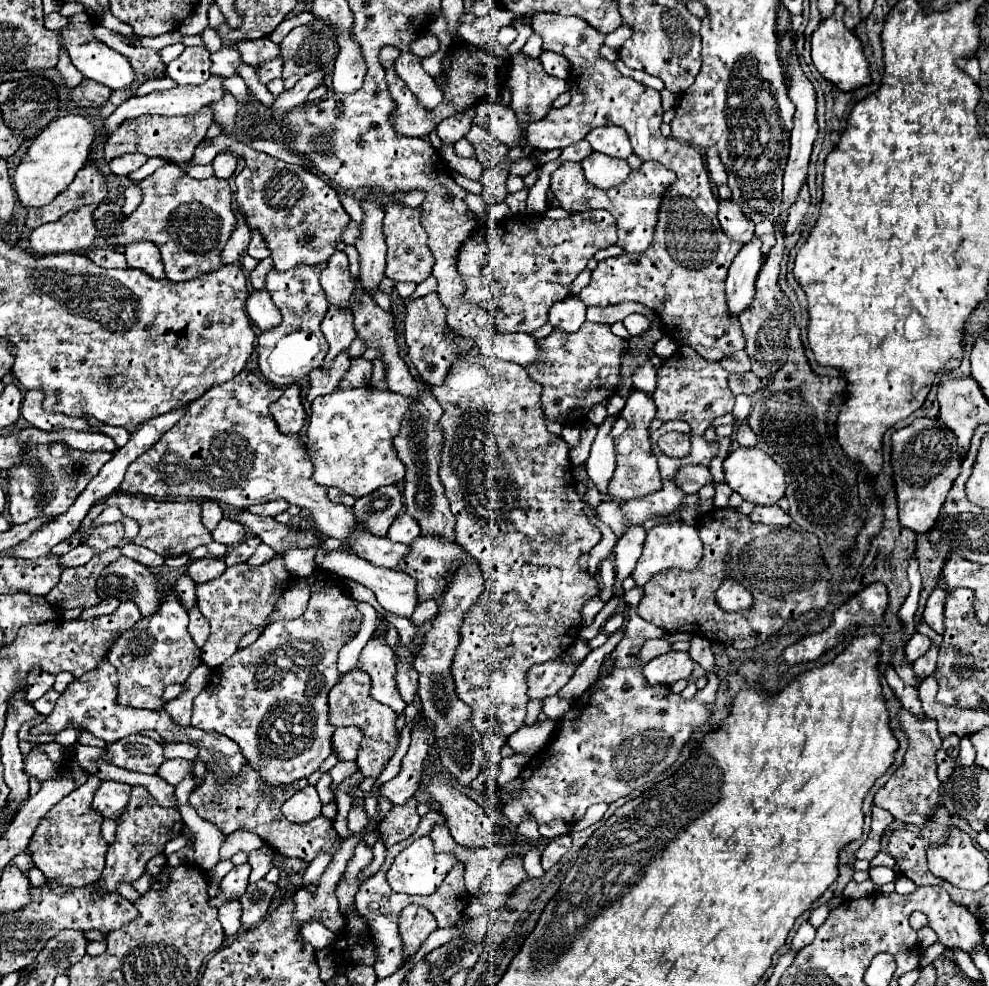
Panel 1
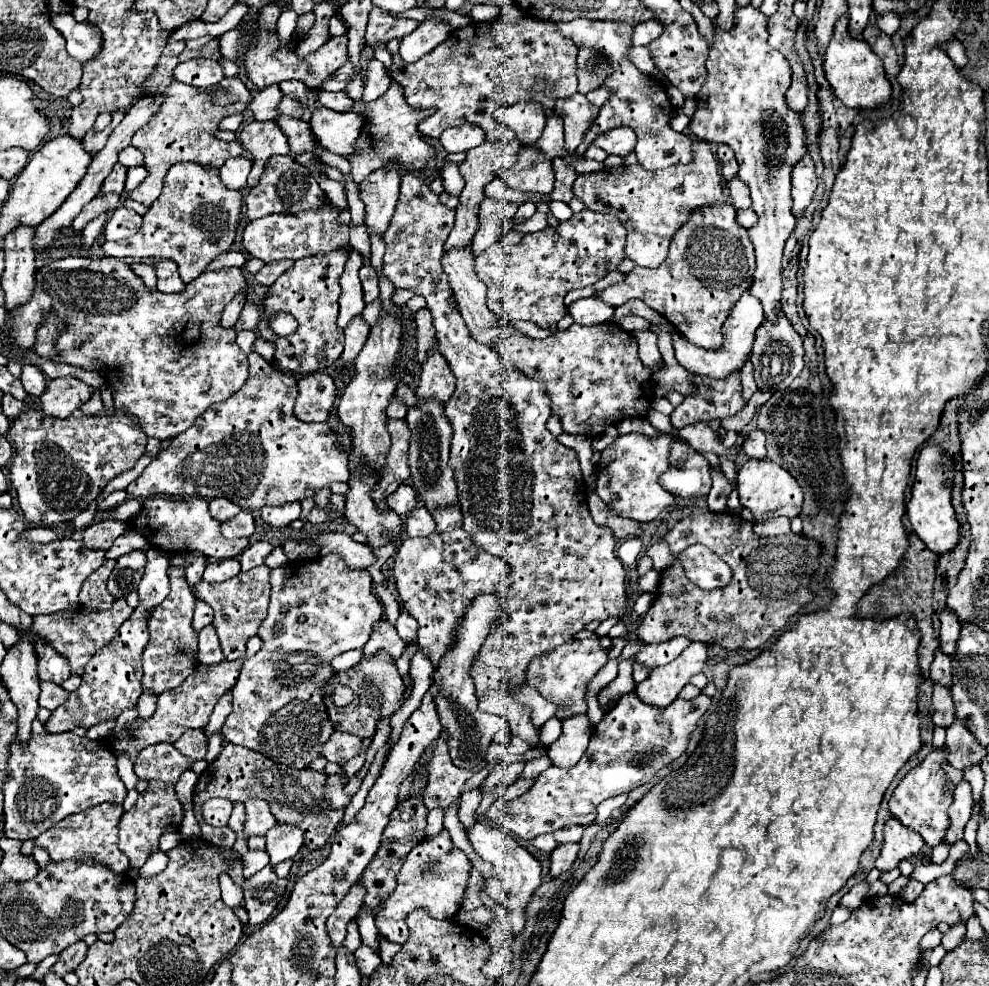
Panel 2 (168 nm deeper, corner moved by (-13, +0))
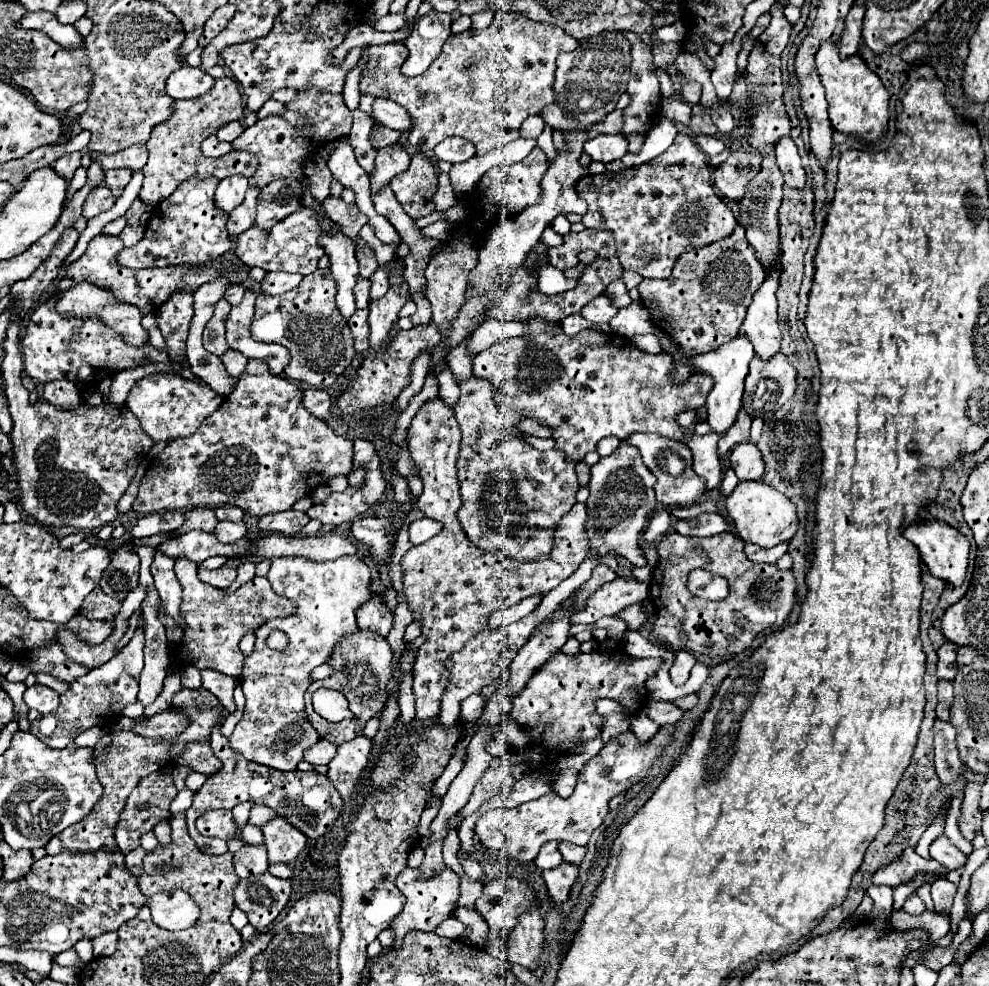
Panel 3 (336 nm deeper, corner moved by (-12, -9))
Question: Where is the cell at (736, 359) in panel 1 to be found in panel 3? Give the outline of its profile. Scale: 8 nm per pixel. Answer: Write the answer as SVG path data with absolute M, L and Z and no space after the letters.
M742 408L742 410L738 412L736 422L726 430L728 434L718 440L718 456L720 456L720 458L724 458L736 444L746 442L746 440L750 438L750 422L752 422L750 414L744 412L744 408Z

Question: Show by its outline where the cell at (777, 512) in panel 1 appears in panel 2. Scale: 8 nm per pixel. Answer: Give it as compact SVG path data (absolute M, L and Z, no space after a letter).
M783 517L783 519L773 519L773 521L767 521L767 523L755 523L753 525L753 533L757 537L775 537L775 535L783 535L783 533L789 533L789 519Z

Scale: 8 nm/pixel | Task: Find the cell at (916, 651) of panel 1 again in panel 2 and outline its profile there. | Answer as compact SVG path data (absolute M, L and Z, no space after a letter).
M939 649L935 651L935 661L931 665L931 679L949 689L949 683L951 683L951 657L943 655Z

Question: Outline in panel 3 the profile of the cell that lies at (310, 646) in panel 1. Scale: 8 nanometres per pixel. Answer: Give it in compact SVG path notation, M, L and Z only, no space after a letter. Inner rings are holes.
M358 554L352 556L340 556L330 562L316 562L312 564L310 560L272 560L270 572L266 578L272 584L272 590L278 596L284 596L292 600L298 608L296 614L286 616L286 618L276 618L268 622L268 632L256 632L256 648L250 656L246 656L244 670L240 676L240 684L246 696L246 706L244 706L244 716L234 728L230 736L230 748L240 752L244 758L276 768L276 770L296 770L298 762L304 760L304 750L312 748L314 744L320 742L320 734L314 730L310 720L306 718L304 710L304 692L306 688L314 682L310 678L312 670L324 662L330 660L334 646L348 634L358 630L356 622L356 612L362 608L370 598L370 568ZM274 630L284 630L290 638L290 644L284 652L274 652L266 648L266 636Z

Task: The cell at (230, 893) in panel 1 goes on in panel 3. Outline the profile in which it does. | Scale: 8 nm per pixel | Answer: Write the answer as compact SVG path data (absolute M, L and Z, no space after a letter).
M244 844L240 852L234 854L234 868L240 878L252 878L268 872L268 856L264 846Z

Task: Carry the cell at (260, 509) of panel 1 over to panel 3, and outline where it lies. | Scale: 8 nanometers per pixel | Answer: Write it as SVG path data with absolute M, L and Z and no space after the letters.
M286 510L278 514L268 514L258 520L258 528L268 534L284 534L284 536L296 536L302 532L302 528L308 524L308 516L298 510Z

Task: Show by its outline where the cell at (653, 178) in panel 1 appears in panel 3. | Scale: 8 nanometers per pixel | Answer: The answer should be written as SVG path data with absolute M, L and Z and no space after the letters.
M686 132L676 134L674 144L652 162L622 172L606 170L596 176L586 176L576 184L576 190L578 196L588 204L588 212L582 216L584 226L596 230L612 230L620 264L624 266L624 270L638 272L642 278L668 278L680 254L688 252L688 248L722 240L724 236L732 234L732 228L736 226L732 210L724 204L724 200L712 186L712 166L708 162L708 156Z

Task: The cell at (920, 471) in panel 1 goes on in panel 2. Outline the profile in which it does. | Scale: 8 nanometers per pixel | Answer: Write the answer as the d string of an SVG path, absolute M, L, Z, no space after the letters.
M931 445L923 447L917 457L917 475L913 485L913 497L907 503L907 517L917 537L929 547L929 551L937 555L951 553L959 543L959 521L951 505L951 489L953 489L953 471L949 471L943 451Z

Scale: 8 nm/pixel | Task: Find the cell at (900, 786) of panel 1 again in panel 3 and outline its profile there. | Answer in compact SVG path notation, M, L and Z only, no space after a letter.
M940 834L932 844L930 844L930 856L934 860L938 860L940 864L944 864L948 870L956 870L960 866L966 864L966 856L952 846L952 842L948 840L948 836Z

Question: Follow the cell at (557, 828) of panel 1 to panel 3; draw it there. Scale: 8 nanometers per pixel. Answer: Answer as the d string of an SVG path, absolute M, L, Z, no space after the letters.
M560 842L560 854L564 856L566 862L580 864L584 854L586 854L586 848L584 846L576 846L576 844L568 844L568 842Z

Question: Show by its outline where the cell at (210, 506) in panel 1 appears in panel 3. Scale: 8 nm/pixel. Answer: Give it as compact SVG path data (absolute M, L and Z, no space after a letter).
M230 504L218 506L214 512L216 512L216 518L218 518L218 520L228 520L228 522L238 522L238 520L242 520L242 516L244 516L244 512L242 512L240 508L230 506Z

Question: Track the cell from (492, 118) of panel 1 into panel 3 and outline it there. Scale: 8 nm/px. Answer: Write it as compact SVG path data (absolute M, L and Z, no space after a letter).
M532 116L528 120L524 120L522 128L520 128L520 136L526 138L526 140L536 140L540 134L542 134L542 128L544 128L544 120L542 116Z

